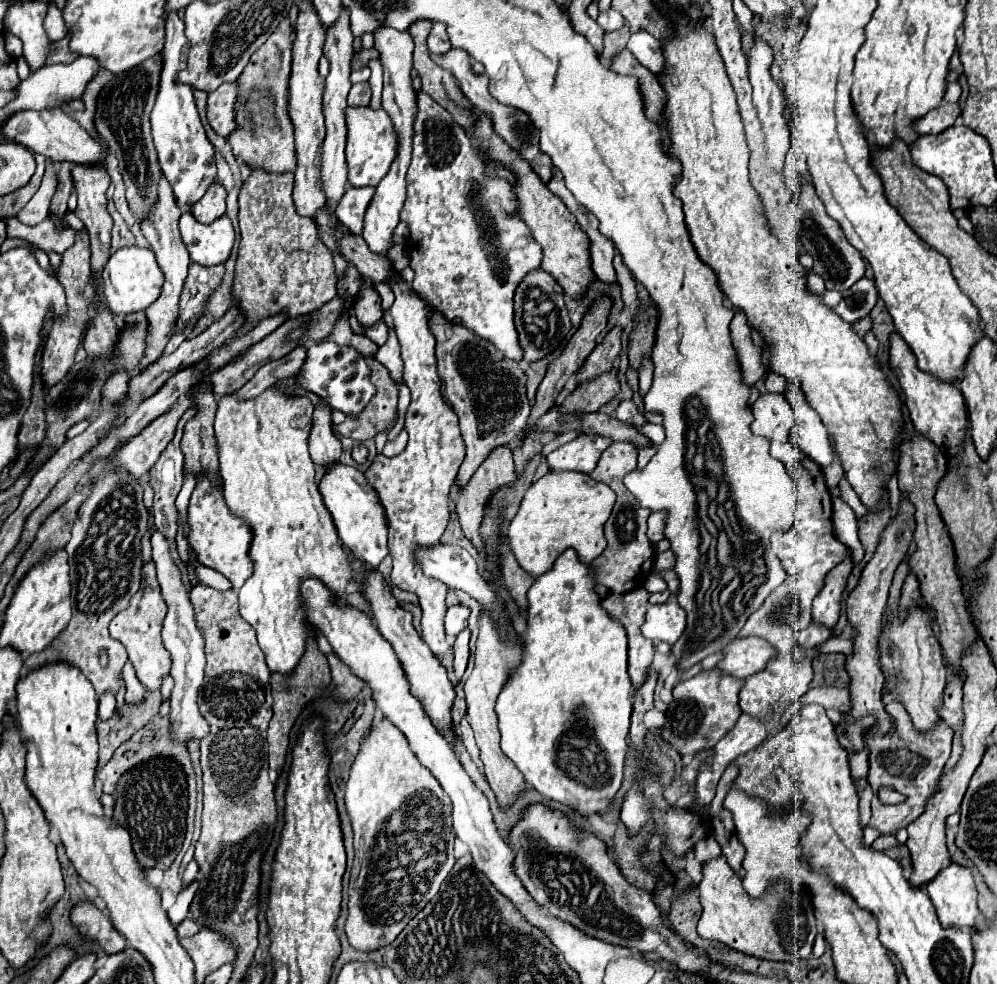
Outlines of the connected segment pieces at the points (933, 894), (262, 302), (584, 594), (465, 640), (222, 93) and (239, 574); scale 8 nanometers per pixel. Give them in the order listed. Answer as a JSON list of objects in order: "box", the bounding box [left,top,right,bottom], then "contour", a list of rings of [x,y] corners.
[{"box":[927,862,981,930],"contour":[[[951,862],[949,868],[945,868],[945,872],[941,872],[941,876],[937,876],[937,880],[933,880],[933,884],[927,884],[927,894],[937,910],[937,916],[941,920],[941,926],[943,928],[961,928],[961,930],[977,930],[981,928],[979,924],[979,918],[981,918],[981,912],[977,908],[977,890],[975,890],[975,882],[973,882],[973,876],[967,868]]]},{"box":[231,170,337,340],"contour":[[[251,170],[239,192],[241,246],[235,266],[233,300],[237,300],[239,308],[245,308],[247,322],[231,340],[247,334],[259,320],[277,312],[289,312],[289,318],[307,316],[337,294],[333,254],[319,240],[315,220],[295,212],[291,194],[293,174],[271,174],[265,170]]]},{"box":[497,550,633,818],"contour":[[[567,550],[559,556],[559,560],[555,562],[555,566],[541,574],[533,586],[527,592],[527,630],[525,630],[525,646],[523,646],[523,662],[517,668],[517,672],[513,672],[513,676],[509,676],[509,684],[505,684],[499,700],[497,700],[497,716],[499,716],[499,730],[501,730],[501,750],[507,758],[513,760],[513,764],[517,764],[517,768],[521,770],[525,782],[535,788],[541,796],[545,796],[547,800],[555,800],[563,806],[573,808],[575,812],[579,812],[583,818],[591,816],[591,814],[601,814],[605,812],[615,794],[621,788],[623,782],[623,766],[625,766],[625,754],[627,754],[627,734],[629,734],[629,718],[631,718],[631,702],[629,696],[633,692],[633,684],[629,680],[627,674],[627,636],[625,630],[621,628],[621,624],[617,624],[617,620],[613,620],[603,608],[601,608],[601,598],[593,592],[595,588],[595,576],[589,574],[591,566],[589,564],[581,564],[577,554],[573,550]]]},{"box":[453,628,471,678],"contour":[[[465,628],[457,636],[457,640],[453,644],[453,650],[455,650],[455,662],[453,662],[453,666],[455,666],[455,676],[457,678],[463,676],[465,668],[467,668],[467,662],[469,662],[469,638],[471,638],[471,632],[469,632],[469,628]]]},{"box":[207,82,239,138],"contour":[[[231,82],[231,84],[221,84],[207,98],[207,122],[223,138],[227,138],[237,128],[235,122],[237,96],[239,96],[237,82]]]},{"box":[187,474,253,590],"contour":[[[201,474],[197,478],[195,490],[191,494],[189,506],[187,506],[187,522],[189,522],[189,544],[191,548],[197,552],[197,560],[207,566],[213,568],[217,572],[221,572],[235,590],[239,590],[243,586],[243,582],[253,574],[253,560],[249,556],[249,546],[251,546],[251,526],[239,518],[237,514],[233,514],[223,498],[223,480],[209,480],[209,476]]]}]

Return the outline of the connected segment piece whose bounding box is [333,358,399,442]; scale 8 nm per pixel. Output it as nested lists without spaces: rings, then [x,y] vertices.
[[[367,358],[367,364],[371,366],[371,378],[377,386],[377,396],[373,396],[361,416],[341,416],[341,412],[333,412],[333,428],[341,436],[349,436],[359,442],[373,440],[379,432],[391,430],[397,418],[397,384],[389,378],[387,368],[375,358]]]

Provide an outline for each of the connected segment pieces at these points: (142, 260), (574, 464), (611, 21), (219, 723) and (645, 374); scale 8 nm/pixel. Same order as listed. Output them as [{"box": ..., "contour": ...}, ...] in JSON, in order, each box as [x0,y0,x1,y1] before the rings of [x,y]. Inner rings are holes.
[{"box":[103,246,163,314],"contour":[[[129,246],[117,250],[105,270],[103,270],[103,294],[107,300],[107,306],[113,314],[131,314],[131,312],[141,312],[147,306],[151,306],[163,288],[163,272],[155,260],[155,254],[151,248],[141,248],[141,246]]]},{"box":[547,434,613,474],"contour":[[[581,434],[579,438],[559,446],[547,456],[551,470],[575,470],[591,474],[599,456],[613,444],[607,436],[599,434]]]},{"box":[597,10,623,32],"contour":[[[607,10],[607,12],[599,12],[597,16],[597,24],[605,30],[605,32],[613,32],[617,28],[623,26],[623,16],[617,10]]]},{"box":[191,584,271,728],"contour":[[[197,584],[191,590],[191,604],[195,608],[197,626],[205,636],[207,666],[199,692],[199,712],[205,716],[211,728],[235,728],[235,726],[263,726],[271,720],[271,674],[265,668],[256,632],[239,616],[238,592],[219,592],[205,584]]]},{"box":[638,357,654,400],"contour":[[[646,357],[643,359],[642,368],[638,372],[638,379],[639,379],[639,391],[640,396],[643,400],[647,391],[651,387],[653,381],[653,370],[654,365],[650,357]]]}]

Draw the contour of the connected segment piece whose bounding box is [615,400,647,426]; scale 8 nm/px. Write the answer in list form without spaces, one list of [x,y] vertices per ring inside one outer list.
[[[623,400],[623,402],[617,406],[617,410],[615,410],[615,418],[621,420],[621,422],[637,424],[637,426],[641,426],[641,424],[647,422],[647,420],[637,412],[637,408],[635,408],[635,404],[633,404],[631,400]]]

